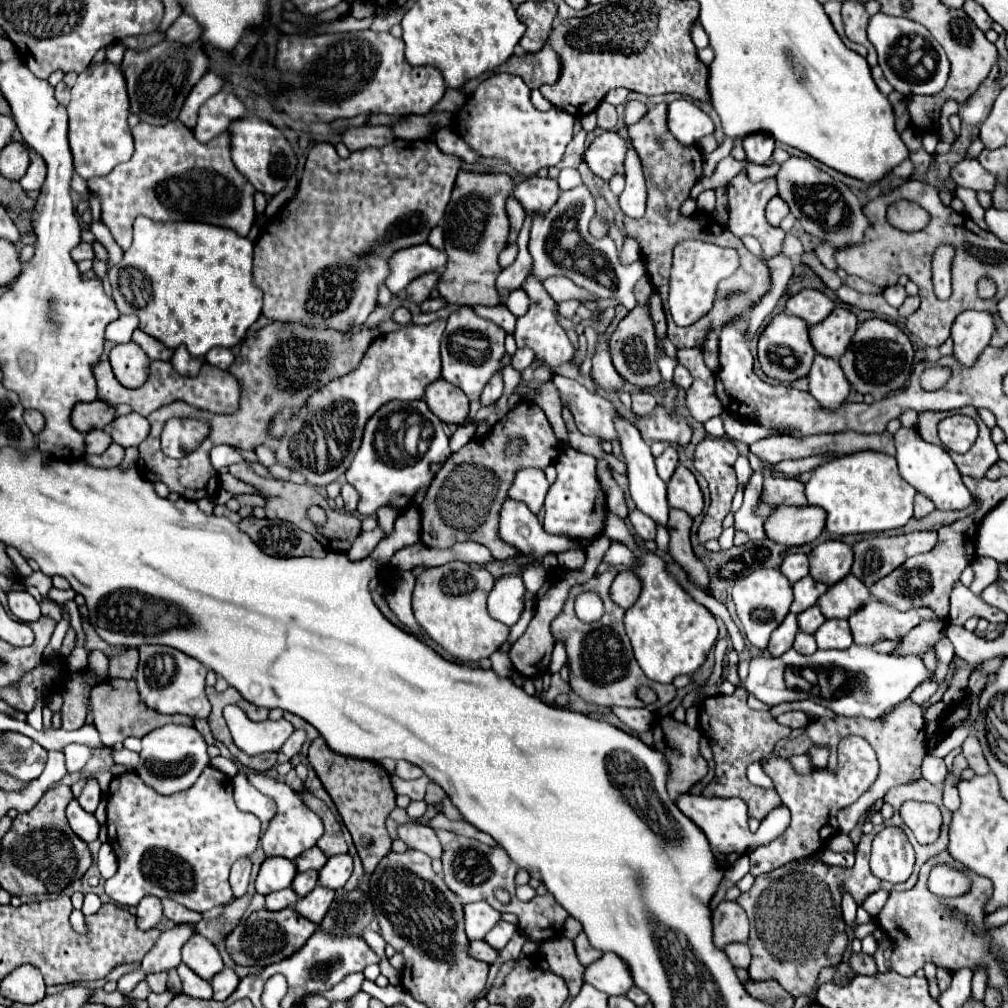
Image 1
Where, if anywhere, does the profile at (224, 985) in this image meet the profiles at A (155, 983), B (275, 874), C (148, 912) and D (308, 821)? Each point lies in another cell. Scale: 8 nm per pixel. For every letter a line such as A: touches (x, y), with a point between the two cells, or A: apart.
A: apart
B: apart
C: apart
D: apart

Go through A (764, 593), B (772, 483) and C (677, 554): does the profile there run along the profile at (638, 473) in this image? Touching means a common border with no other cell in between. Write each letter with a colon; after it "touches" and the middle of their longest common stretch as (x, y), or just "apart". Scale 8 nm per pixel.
A: apart
B: apart
C: touches (668, 516)

